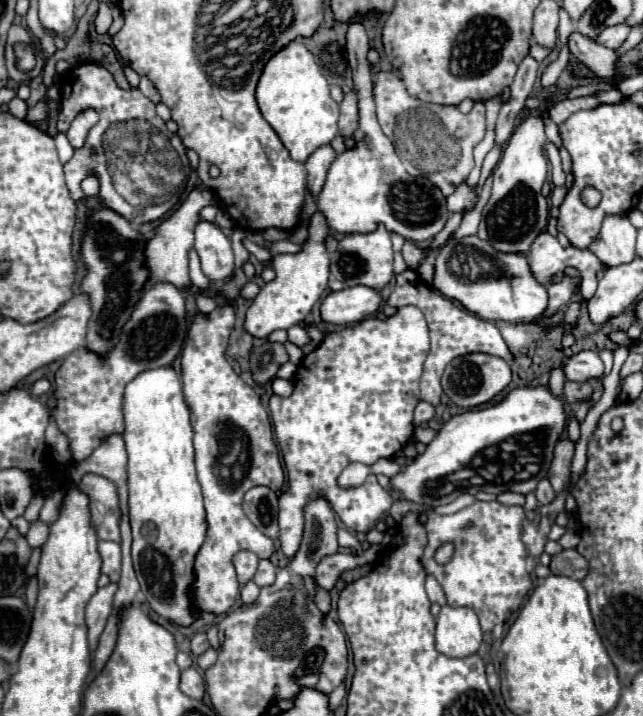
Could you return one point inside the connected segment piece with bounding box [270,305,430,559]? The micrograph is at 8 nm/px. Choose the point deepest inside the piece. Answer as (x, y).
(354, 395)

